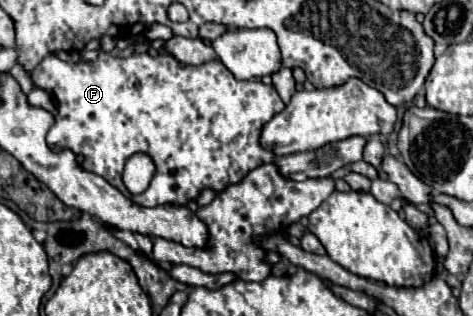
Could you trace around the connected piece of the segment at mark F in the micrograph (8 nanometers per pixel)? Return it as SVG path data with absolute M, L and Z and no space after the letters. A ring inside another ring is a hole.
M101 51L95 61L89 63L67 63L53 55L45 57L33 69L33 81L39 89L49 91L57 101L57 121L47 133L47 143L55 149L69 147L73 153L83 155L83 169L101 175L113 187L117 187L125 197L141 207L155 207L155 205L185 205L187 201L195 199L201 189L209 187L213 191L221 191L227 185L239 181L251 169L275 161L279 171L293 179L315 179L327 177L333 171L351 165L363 157L363 147L367 143L365 137L347 137L343 141L325 145L321 149L309 153L293 153L285 157L275 157L271 151L265 151L259 145L259 129L279 111L285 109L285 103L277 95L277 91L261 81L239 81L231 75L231 71L221 61L209 61L207 65L183 67L171 55L157 55L151 57L147 53L131 55L131 57L115 57L111 53ZM133 153L149 153L155 161L155 177L147 191L141 195L131 195L121 181L123 165Z

